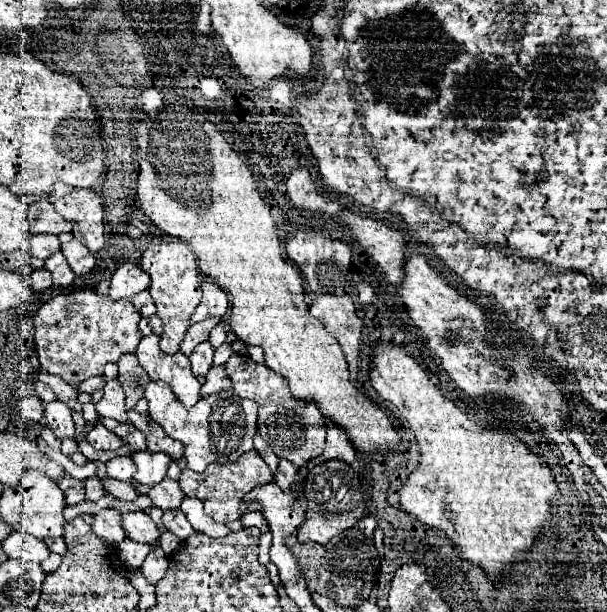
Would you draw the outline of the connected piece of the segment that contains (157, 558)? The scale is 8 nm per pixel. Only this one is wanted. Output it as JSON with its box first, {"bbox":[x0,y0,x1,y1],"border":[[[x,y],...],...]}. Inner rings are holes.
{"bbox":[142,547,168,583],"border":[[[156,547],[144,561],[142,567],[143,575],[146,575],[146,579],[150,583],[156,583],[158,579],[164,576],[164,572],[168,569],[168,555]]]}

